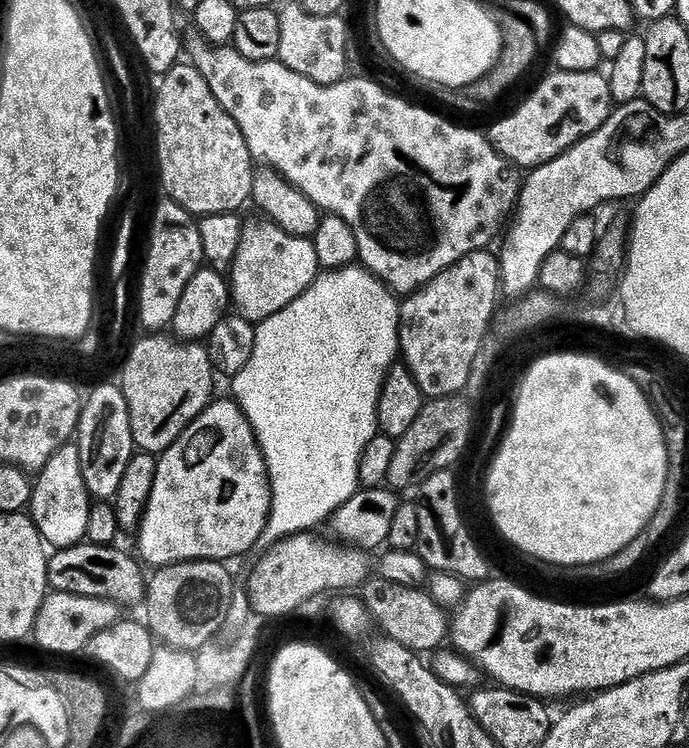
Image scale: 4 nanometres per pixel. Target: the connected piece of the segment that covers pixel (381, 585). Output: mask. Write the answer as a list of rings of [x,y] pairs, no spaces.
[[[372,578],[363,585],[362,599],[371,623],[375,627],[377,624],[387,639],[406,646],[406,650],[425,654],[424,652],[432,651],[435,653],[445,647],[450,636],[449,613],[440,608],[438,602],[434,602],[434,598],[430,598],[430,594],[423,587],[411,588],[392,584],[381,578]]]

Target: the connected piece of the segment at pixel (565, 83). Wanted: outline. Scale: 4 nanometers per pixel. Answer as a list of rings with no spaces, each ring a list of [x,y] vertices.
[[[556,70],[553,71],[553,73],[553,76],[546,77],[545,80],[542,81],[541,84],[529,94],[528,101],[526,101],[521,108],[514,109],[509,116],[502,117],[492,129],[487,129],[486,135],[488,141],[493,144],[498,151],[500,151],[501,156],[503,156],[509,164],[515,166],[517,169],[531,170],[533,168],[537,168],[538,166],[542,166],[543,164],[549,164],[549,162],[551,162],[554,158],[558,158],[566,150],[570,150],[570,146],[574,146],[582,138],[586,138],[590,134],[594,134],[594,130],[598,130],[601,126],[603,126],[603,124],[608,120],[608,115],[612,113],[614,103],[611,96],[610,86],[608,85],[608,76],[605,75],[603,71],[595,70],[593,72],[564,72]]]

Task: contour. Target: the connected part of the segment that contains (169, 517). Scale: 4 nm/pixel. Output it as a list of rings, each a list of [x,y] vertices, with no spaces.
[[[213,399],[194,422],[190,422],[187,430],[177,438],[174,446],[170,446],[159,457],[156,466],[156,477],[154,478],[154,490],[150,494],[150,502],[146,506],[144,516],[140,519],[138,535],[140,535],[140,552],[138,556],[145,565],[152,564],[153,569],[165,568],[171,564],[181,564],[191,560],[218,560],[221,562],[232,562],[235,556],[240,556],[243,552],[248,552],[252,547],[260,544],[260,536],[268,524],[268,515],[272,509],[272,487],[268,484],[268,467],[264,461],[264,456],[260,452],[260,447],[256,441],[256,436],[252,432],[250,422],[245,418],[244,411],[236,405],[235,399],[228,400]]]

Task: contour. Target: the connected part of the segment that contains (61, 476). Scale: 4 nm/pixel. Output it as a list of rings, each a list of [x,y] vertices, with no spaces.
[[[76,442],[61,446],[58,454],[54,454],[54,458],[50,458],[50,462],[46,462],[44,469],[35,477],[30,515],[45,545],[53,549],[73,548],[85,539],[86,522],[90,518],[90,495],[83,481]]]

